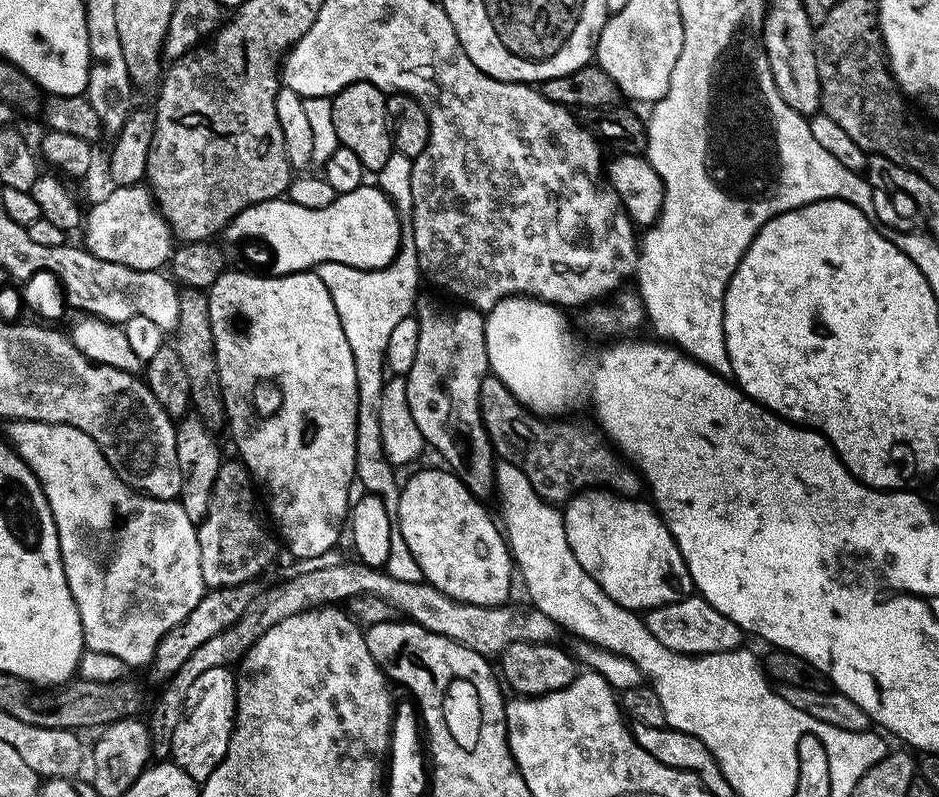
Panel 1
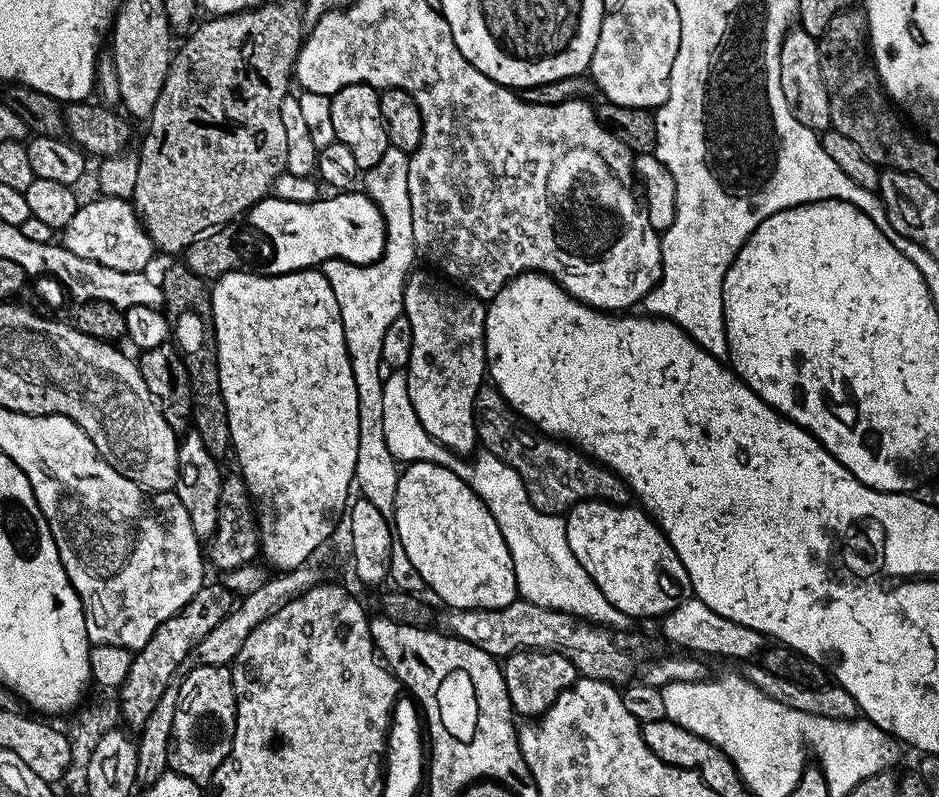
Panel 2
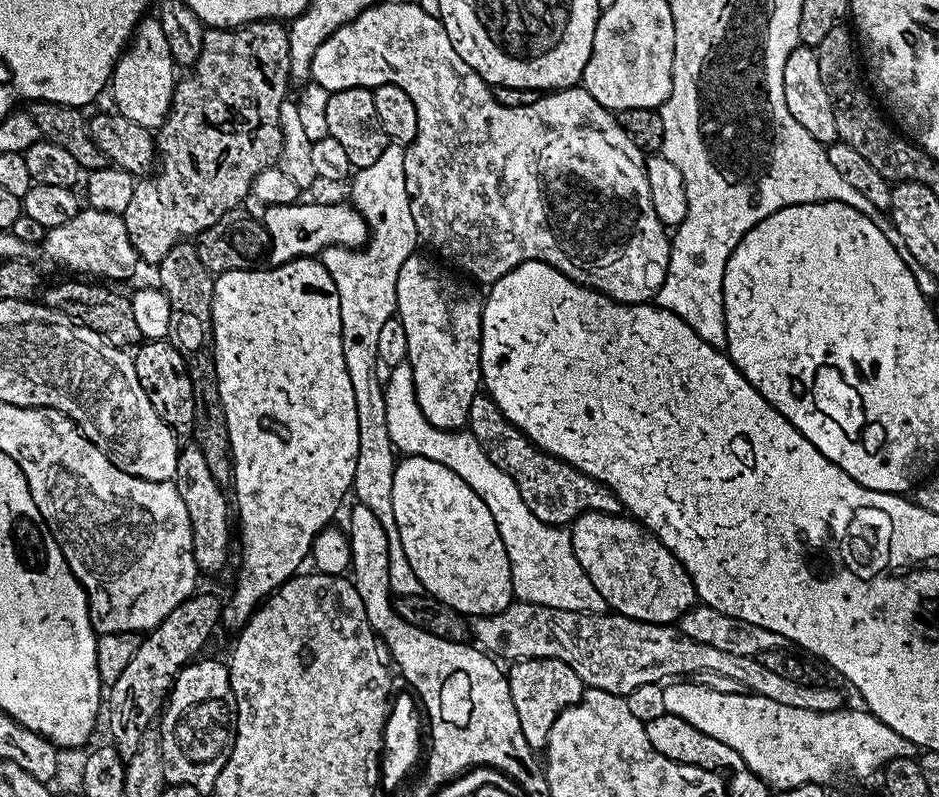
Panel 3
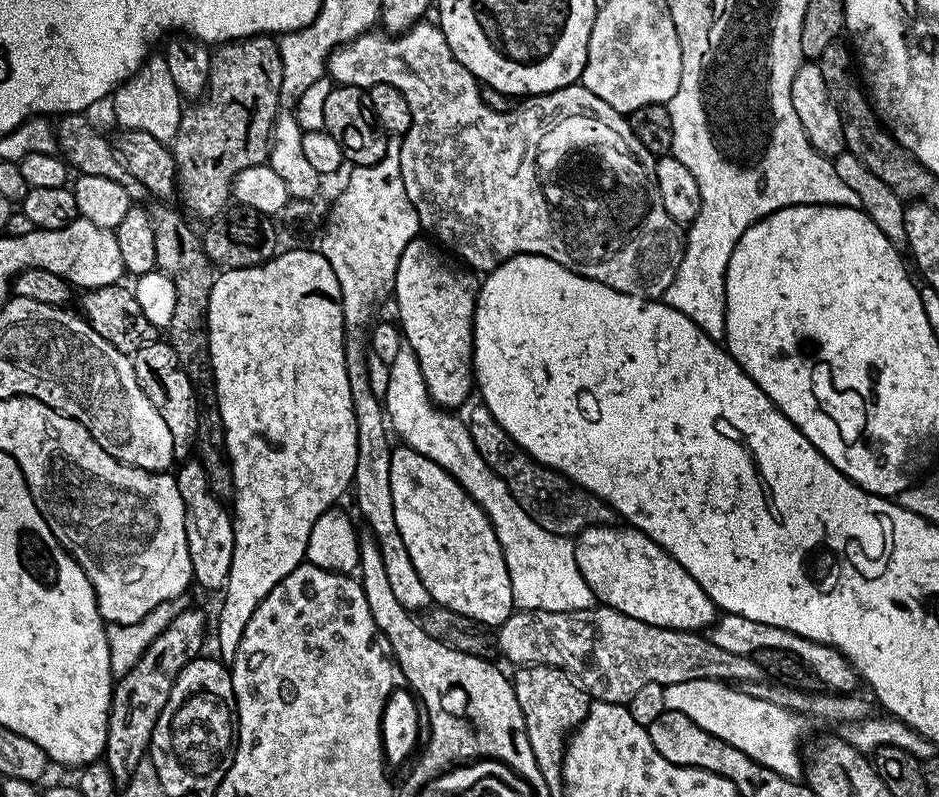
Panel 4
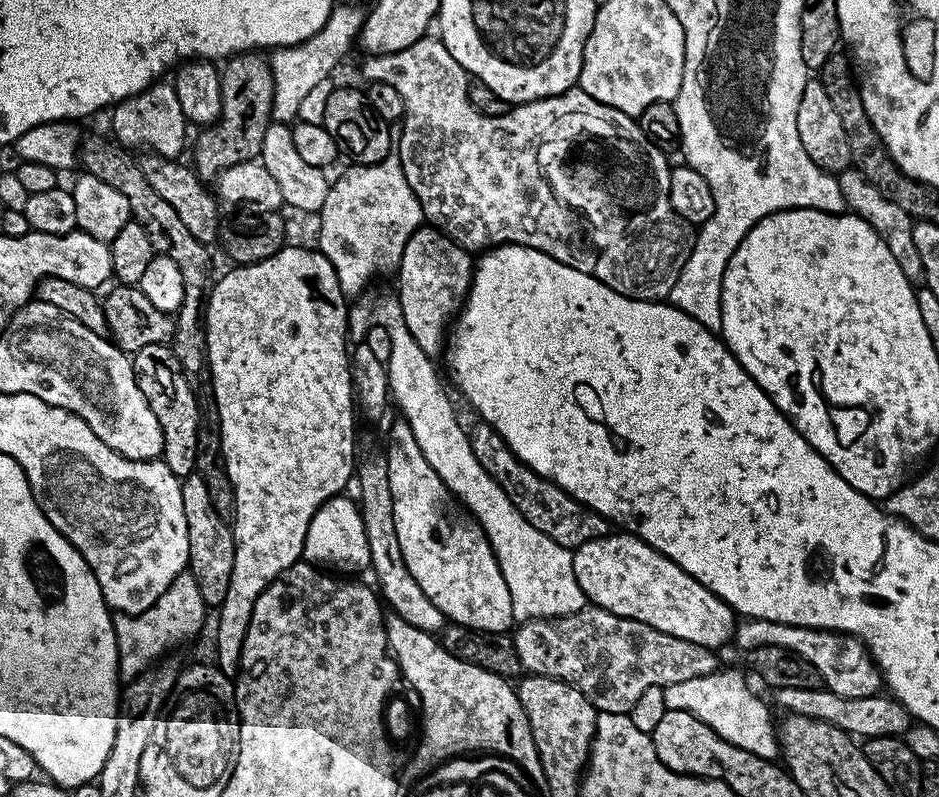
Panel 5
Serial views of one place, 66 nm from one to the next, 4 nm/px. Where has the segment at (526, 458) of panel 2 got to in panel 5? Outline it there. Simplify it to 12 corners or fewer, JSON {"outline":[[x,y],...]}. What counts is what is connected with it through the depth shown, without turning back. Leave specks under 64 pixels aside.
{"outline":[[489,424],[470,428],[474,458],[546,538],[569,550],[610,521],[539,476]]}

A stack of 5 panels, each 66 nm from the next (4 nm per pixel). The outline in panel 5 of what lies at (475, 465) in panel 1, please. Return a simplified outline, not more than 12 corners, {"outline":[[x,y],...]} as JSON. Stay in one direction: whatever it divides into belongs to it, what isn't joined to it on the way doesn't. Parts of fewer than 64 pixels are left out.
{"outline":[[431,226],[402,250],[394,291],[414,342],[446,348],[473,253]]}

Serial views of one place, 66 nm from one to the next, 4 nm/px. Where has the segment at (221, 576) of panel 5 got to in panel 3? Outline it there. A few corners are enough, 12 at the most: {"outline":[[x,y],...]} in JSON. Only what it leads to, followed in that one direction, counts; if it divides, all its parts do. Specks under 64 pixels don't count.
{"outline":[[194,442],[174,483],[190,514],[197,569],[228,564],[230,500]]}

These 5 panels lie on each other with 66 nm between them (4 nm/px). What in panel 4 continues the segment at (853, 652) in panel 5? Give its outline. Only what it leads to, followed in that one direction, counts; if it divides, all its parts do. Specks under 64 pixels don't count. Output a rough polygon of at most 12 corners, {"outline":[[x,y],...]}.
{"outline":[[724,614],[714,646],[755,657],[788,652],[825,689],[857,691],[856,670],[838,649],[790,630]]}

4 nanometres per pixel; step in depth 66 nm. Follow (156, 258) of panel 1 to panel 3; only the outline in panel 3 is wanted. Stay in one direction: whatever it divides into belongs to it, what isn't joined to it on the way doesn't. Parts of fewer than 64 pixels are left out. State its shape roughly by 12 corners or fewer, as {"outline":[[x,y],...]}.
{"outline":[[85,207],[42,249],[69,273],[128,280],[123,215]]}

